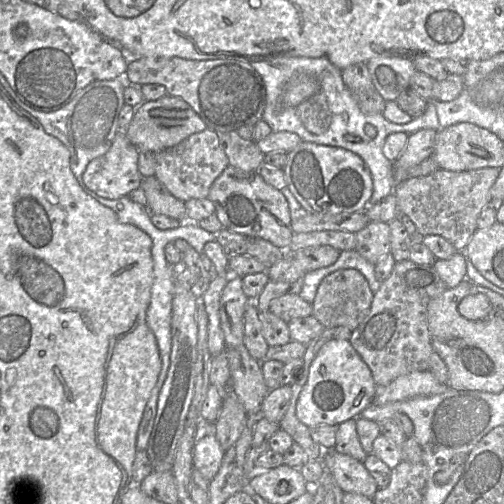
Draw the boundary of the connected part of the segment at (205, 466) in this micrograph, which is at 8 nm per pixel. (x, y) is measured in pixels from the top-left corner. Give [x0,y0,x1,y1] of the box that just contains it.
[193,432,225,481]

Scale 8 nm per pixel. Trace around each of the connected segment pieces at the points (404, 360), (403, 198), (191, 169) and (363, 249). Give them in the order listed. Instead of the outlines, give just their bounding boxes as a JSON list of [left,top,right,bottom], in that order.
[[349,260,449,388],[393,167,500,252],[155,128,229,202],[356,221,390,265]]

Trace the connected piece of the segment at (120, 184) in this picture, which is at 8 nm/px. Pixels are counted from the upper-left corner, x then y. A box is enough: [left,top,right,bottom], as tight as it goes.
[82,131,142,199]

